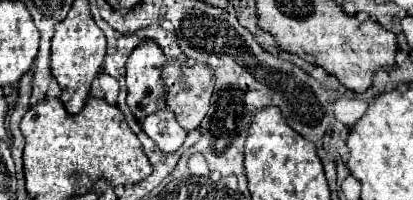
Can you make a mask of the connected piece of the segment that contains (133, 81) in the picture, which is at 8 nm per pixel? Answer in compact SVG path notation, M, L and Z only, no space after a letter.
M154 42L138 46L126 62L126 104L140 122L146 116L166 108L166 84L162 82L162 68L166 64L164 52Z

